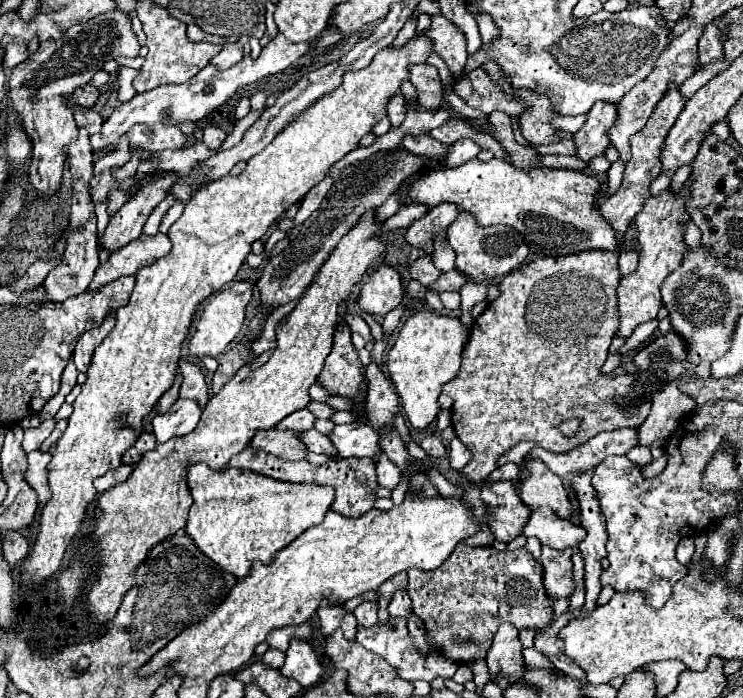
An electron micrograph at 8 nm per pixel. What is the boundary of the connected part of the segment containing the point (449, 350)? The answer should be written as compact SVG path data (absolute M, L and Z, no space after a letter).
M418 310L404 322L392 350L388 352L388 372L402 400L402 408L414 428L426 428L440 412L440 386L458 376L464 344L470 328L460 318L444 316L434 310Z

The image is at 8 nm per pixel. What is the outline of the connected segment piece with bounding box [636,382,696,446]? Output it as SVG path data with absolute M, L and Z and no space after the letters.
M676 382L666 384L664 390L660 390L660 394L652 398L652 410L648 418L640 428L636 428L638 442L650 446L654 440L666 440L694 406L694 398L686 398L686 394L678 390Z

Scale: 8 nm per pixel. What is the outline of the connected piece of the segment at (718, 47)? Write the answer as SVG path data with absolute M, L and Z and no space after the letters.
M716 24L706 26L706 30L704 30L704 34L702 34L700 42L698 42L698 48L700 48L702 68L706 68L708 64L724 60L724 50L722 50L722 42L720 42L720 34L718 34Z

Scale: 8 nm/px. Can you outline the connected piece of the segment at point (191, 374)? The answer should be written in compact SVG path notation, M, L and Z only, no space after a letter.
M180 360L178 368L180 368L180 374L184 376L184 382L180 386L180 398L194 400L200 404L200 408L204 408L206 402L210 400L210 396L208 396L208 386L204 382L200 368L190 362L184 362L184 360Z

